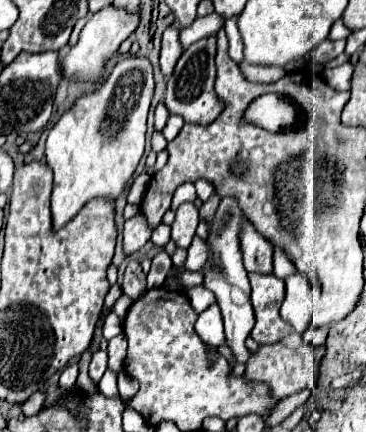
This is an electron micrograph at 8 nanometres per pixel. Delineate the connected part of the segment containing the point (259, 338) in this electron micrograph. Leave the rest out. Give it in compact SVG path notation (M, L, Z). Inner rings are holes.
M248 273L250 279L250 303L254 309L256 325L250 337L258 345L278 343L290 333L290 325L280 317L280 305L284 301L284 281L276 275Z

